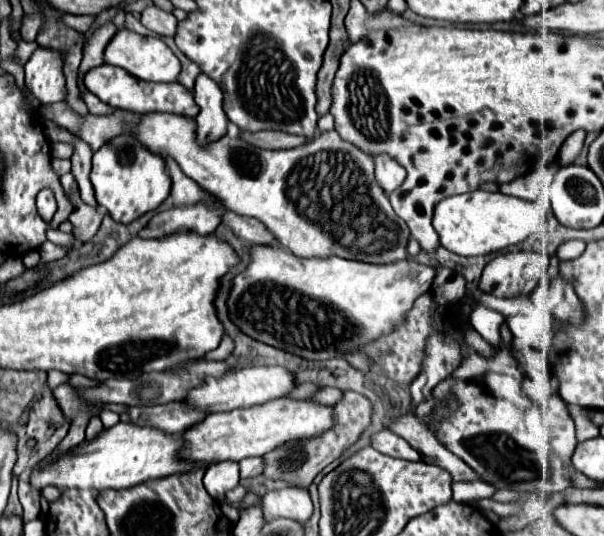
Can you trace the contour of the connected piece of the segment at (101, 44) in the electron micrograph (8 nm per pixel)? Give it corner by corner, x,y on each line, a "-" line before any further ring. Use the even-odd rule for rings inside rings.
110,21
110,23
104,23
102,27
98,27
90,39
86,41
84,45
84,59
82,59
82,65
79,67
78,87
80,89
80,97
83,99
83,91
86,87
83,84
83,78
88,69
92,67
98,67
98,65
104,65
104,49
106,45
110,43
110,39
116,35
118,27

